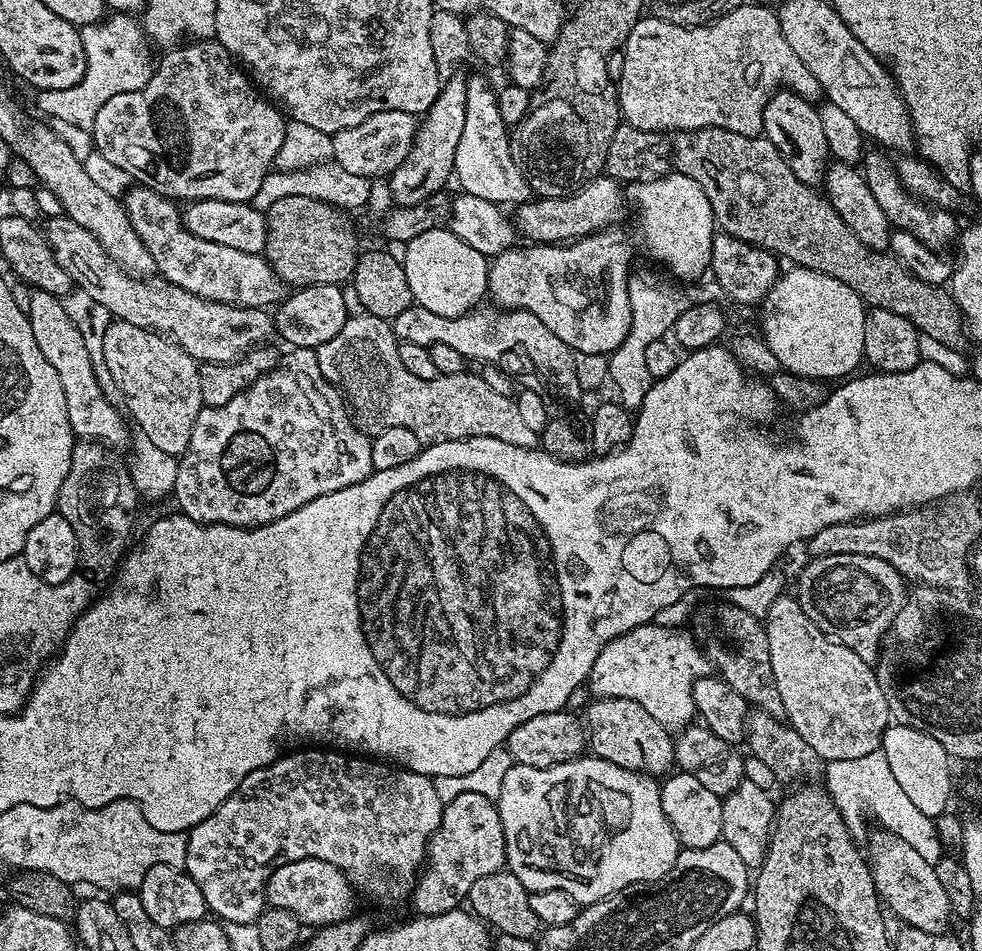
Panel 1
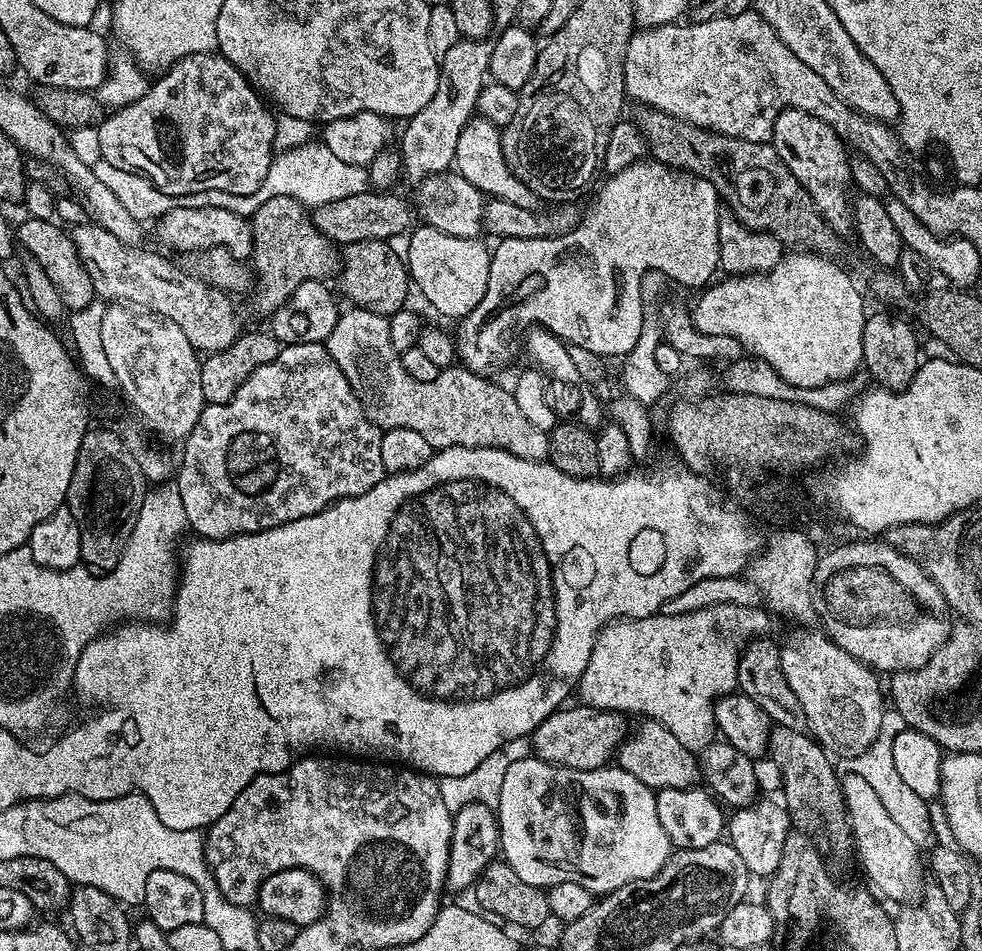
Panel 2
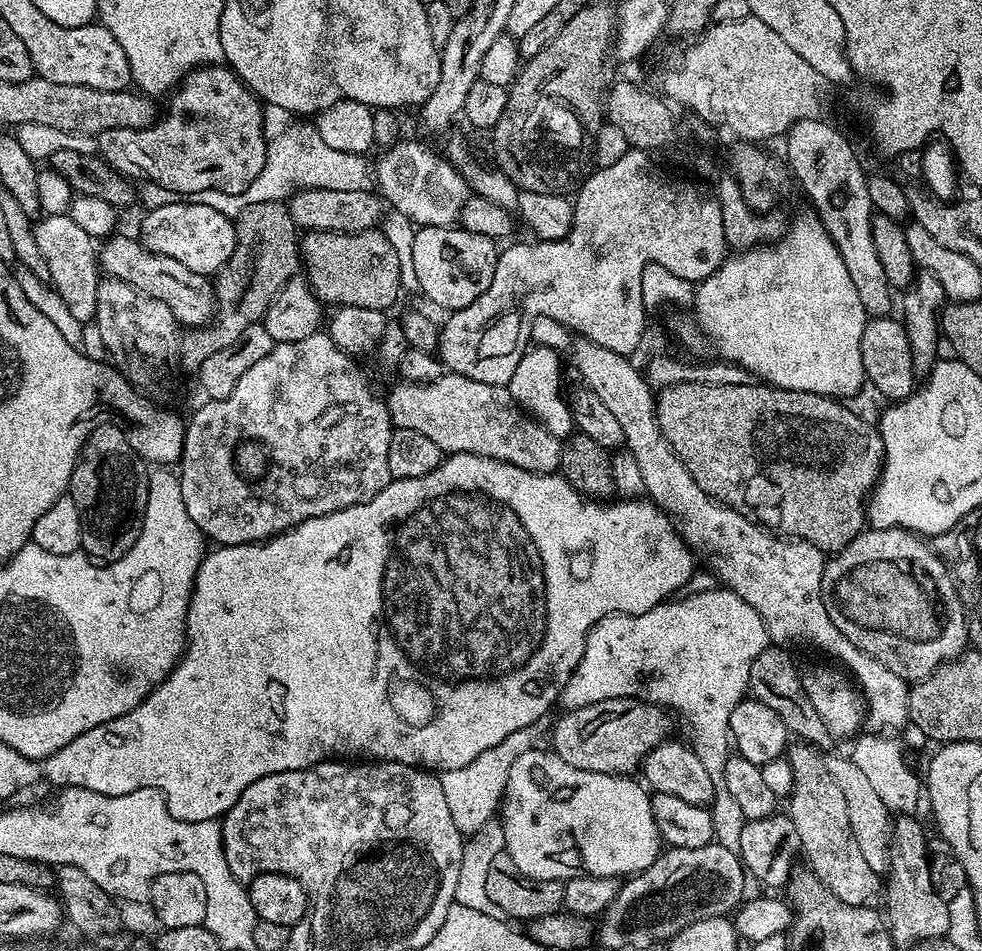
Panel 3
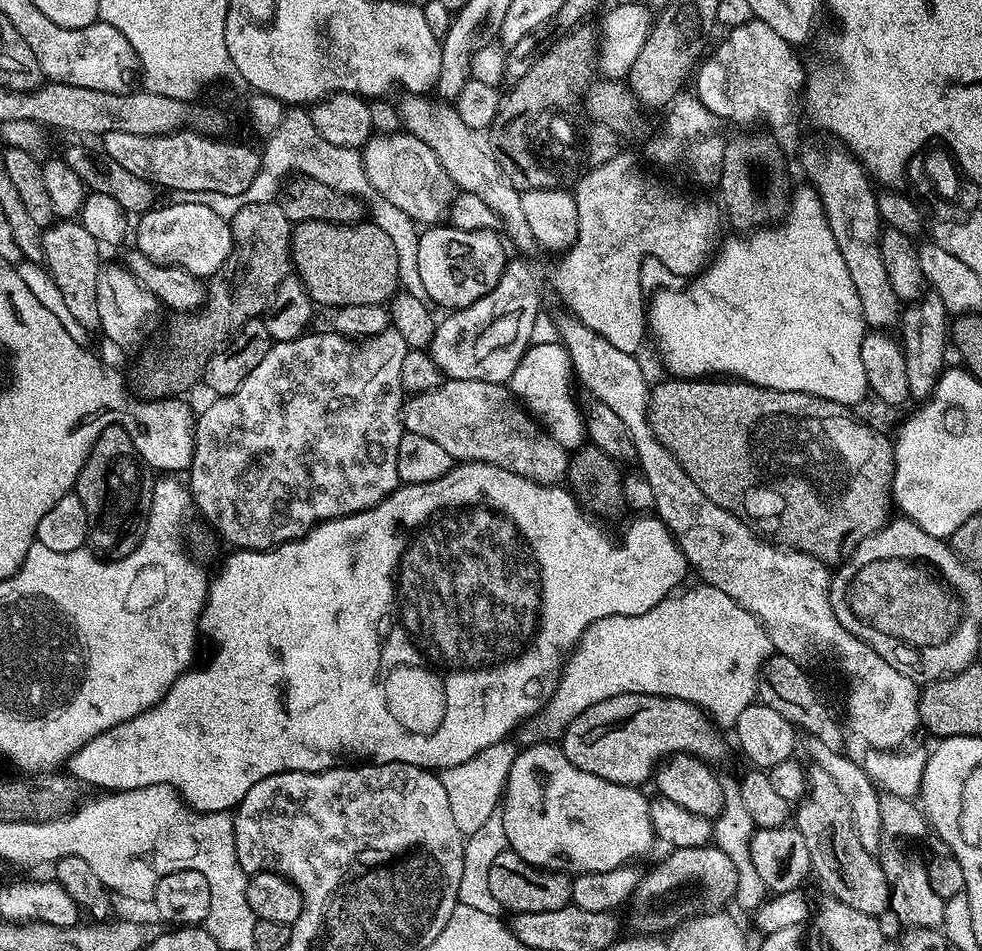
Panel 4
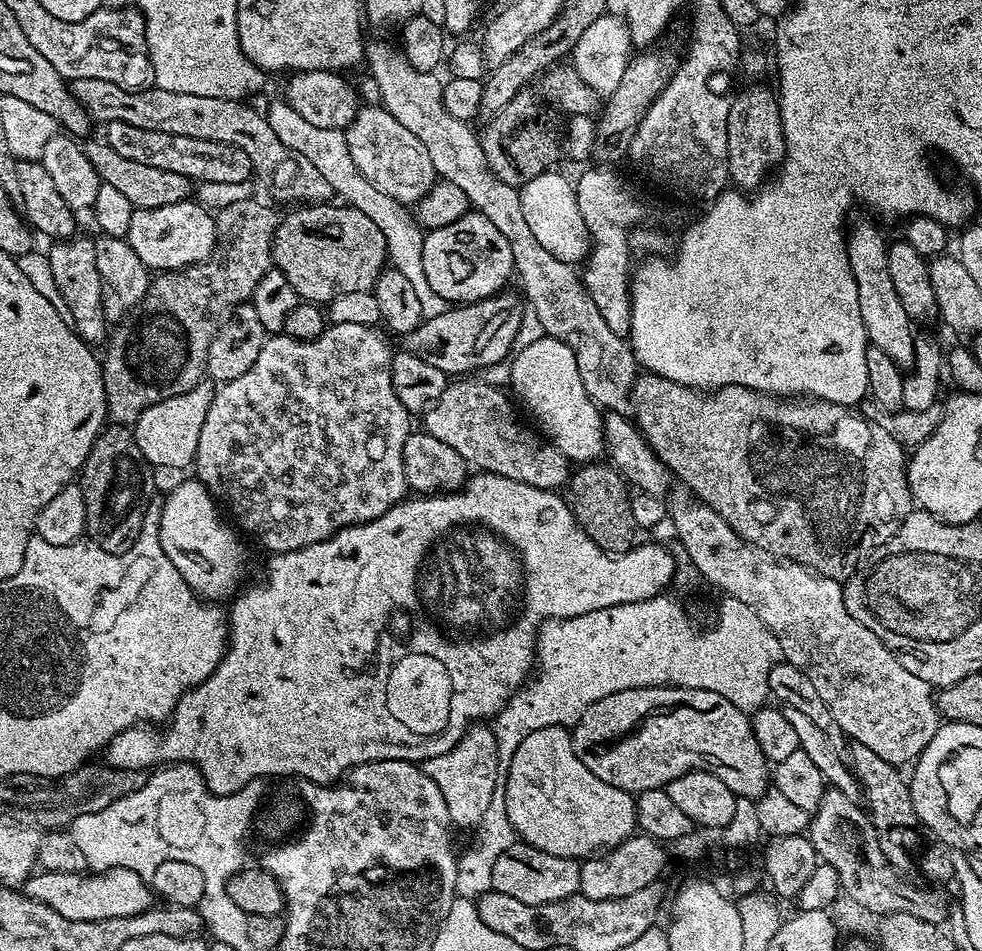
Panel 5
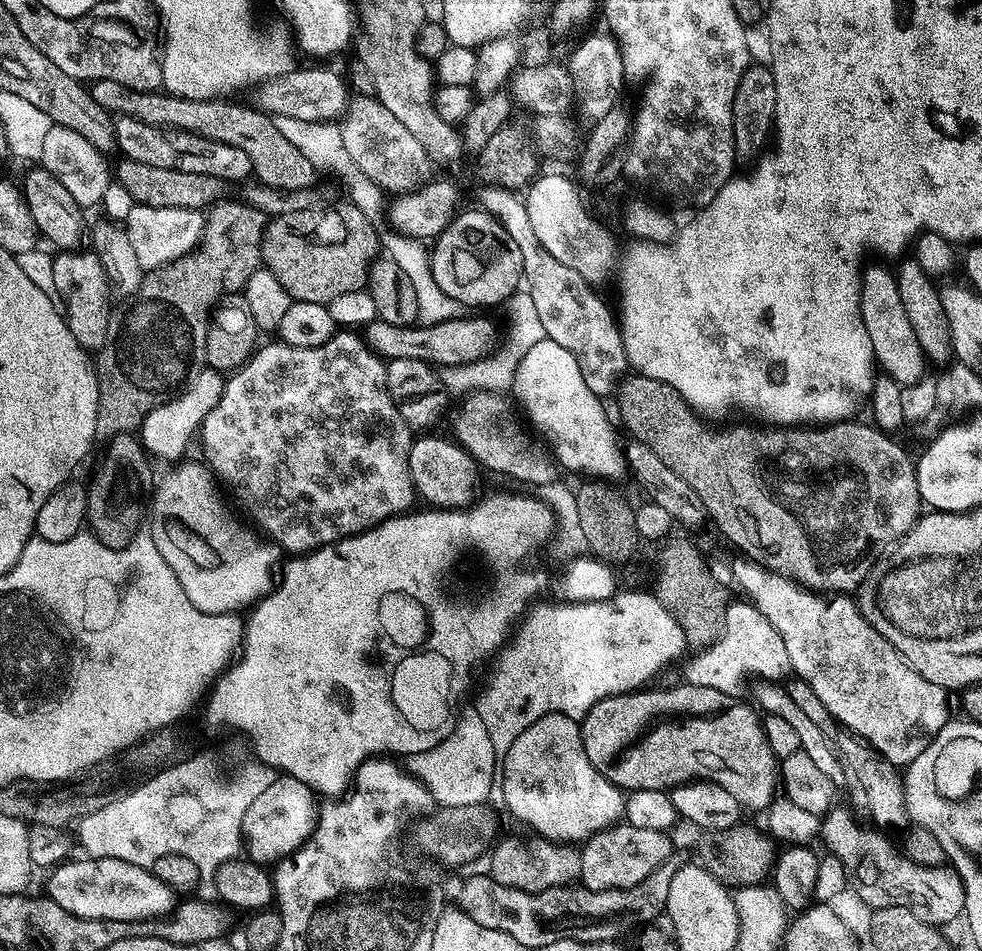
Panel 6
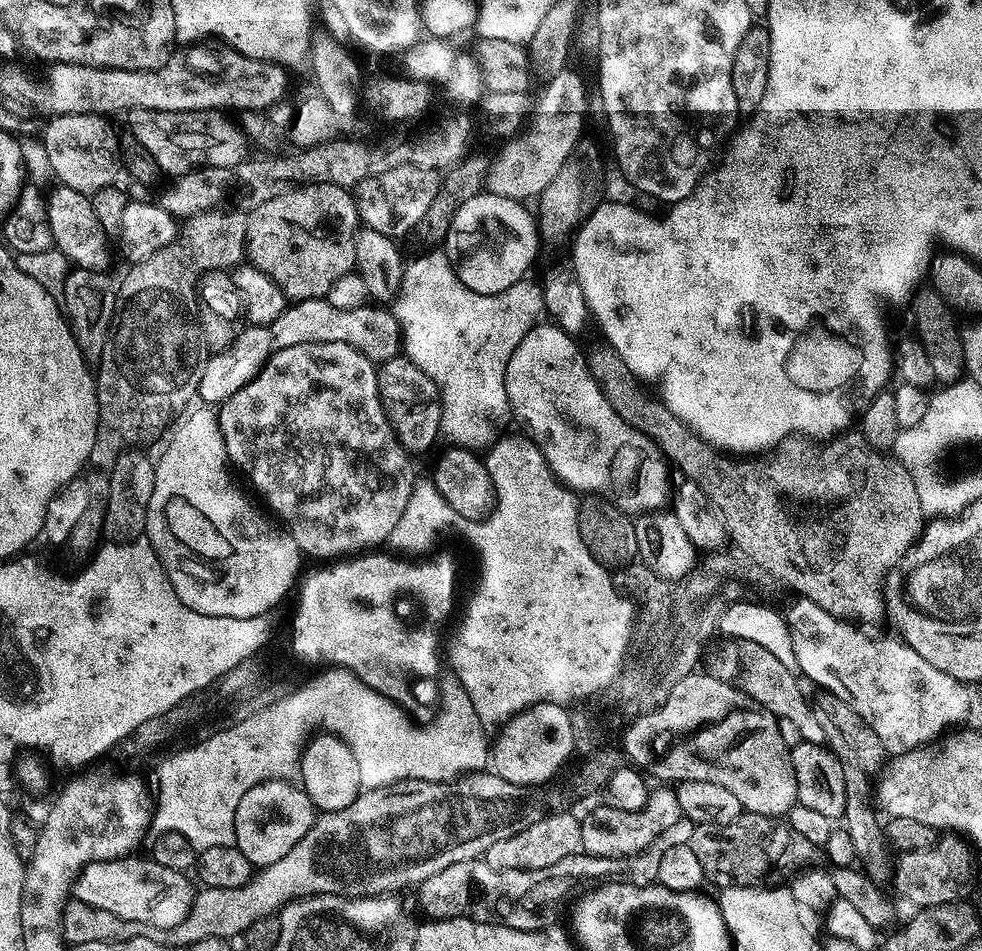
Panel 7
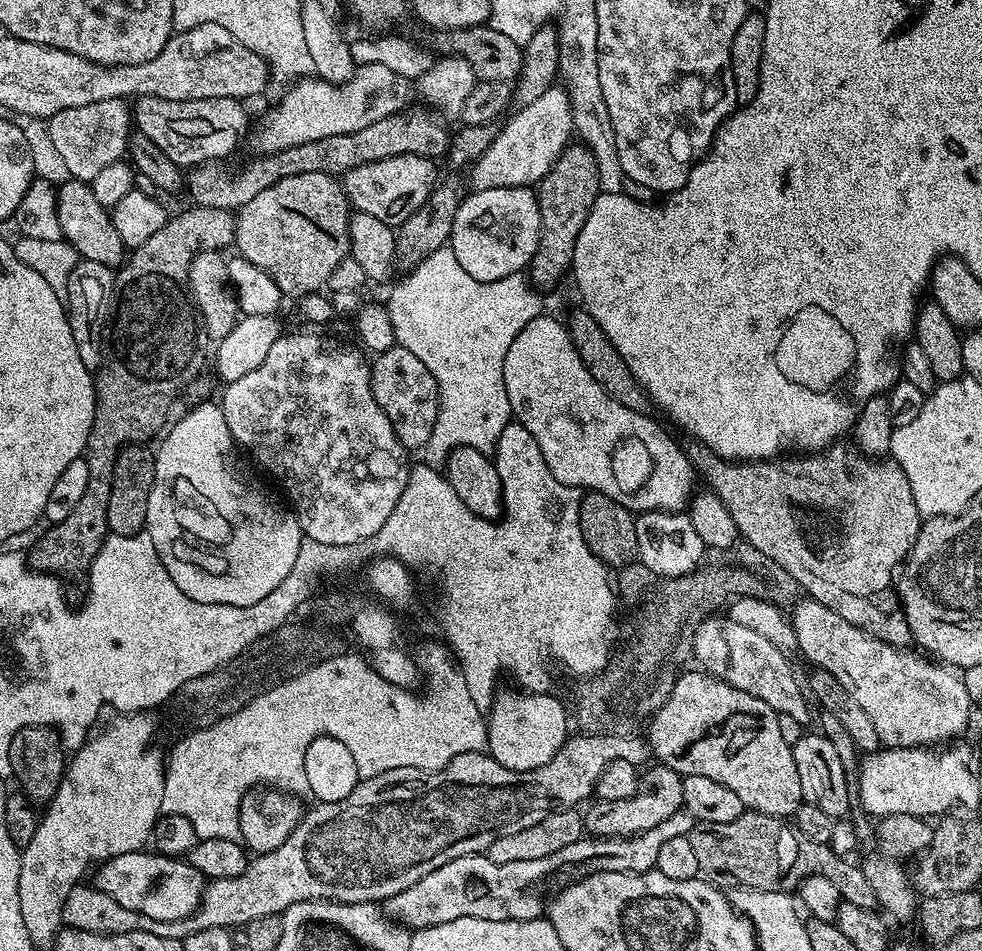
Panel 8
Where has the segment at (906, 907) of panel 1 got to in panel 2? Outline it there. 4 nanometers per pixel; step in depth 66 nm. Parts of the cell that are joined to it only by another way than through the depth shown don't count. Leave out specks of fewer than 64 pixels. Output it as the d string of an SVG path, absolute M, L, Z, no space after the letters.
M845 775L842 780L842 791L846 819L851 828L851 843L854 845L854 854L856 852L865 874L868 875L867 883L885 901L897 900L900 906L913 905L921 899L925 889L926 864L923 859L920 861L921 849L917 848L914 842L910 842L910 838L906 838L898 822L890 818L886 806L882 806L878 794L870 787L870 782L866 782L866 778Z

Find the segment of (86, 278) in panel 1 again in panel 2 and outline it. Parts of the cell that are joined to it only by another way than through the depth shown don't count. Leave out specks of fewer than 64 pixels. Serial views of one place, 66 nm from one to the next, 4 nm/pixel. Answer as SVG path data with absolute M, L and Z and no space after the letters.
M95 222L75 225L70 235L86 274L90 274L93 293L101 301L123 302L170 319L200 354L226 350L226 346L240 337L240 316L229 293L206 283L191 271L183 272L174 261L156 252L147 252L144 246L120 241Z

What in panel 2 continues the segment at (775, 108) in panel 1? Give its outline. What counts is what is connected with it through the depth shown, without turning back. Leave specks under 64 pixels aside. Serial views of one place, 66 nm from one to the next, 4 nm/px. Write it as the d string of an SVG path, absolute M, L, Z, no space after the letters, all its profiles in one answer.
M784 108L778 114L774 124L772 148L786 162L790 174L802 182L806 194L814 202L814 206L822 214L822 218L837 234L851 233L853 201L848 200L848 191L853 191L852 170L848 161L850 152L839 134L826 122L814 118L814 114L806 114L806 110Z

